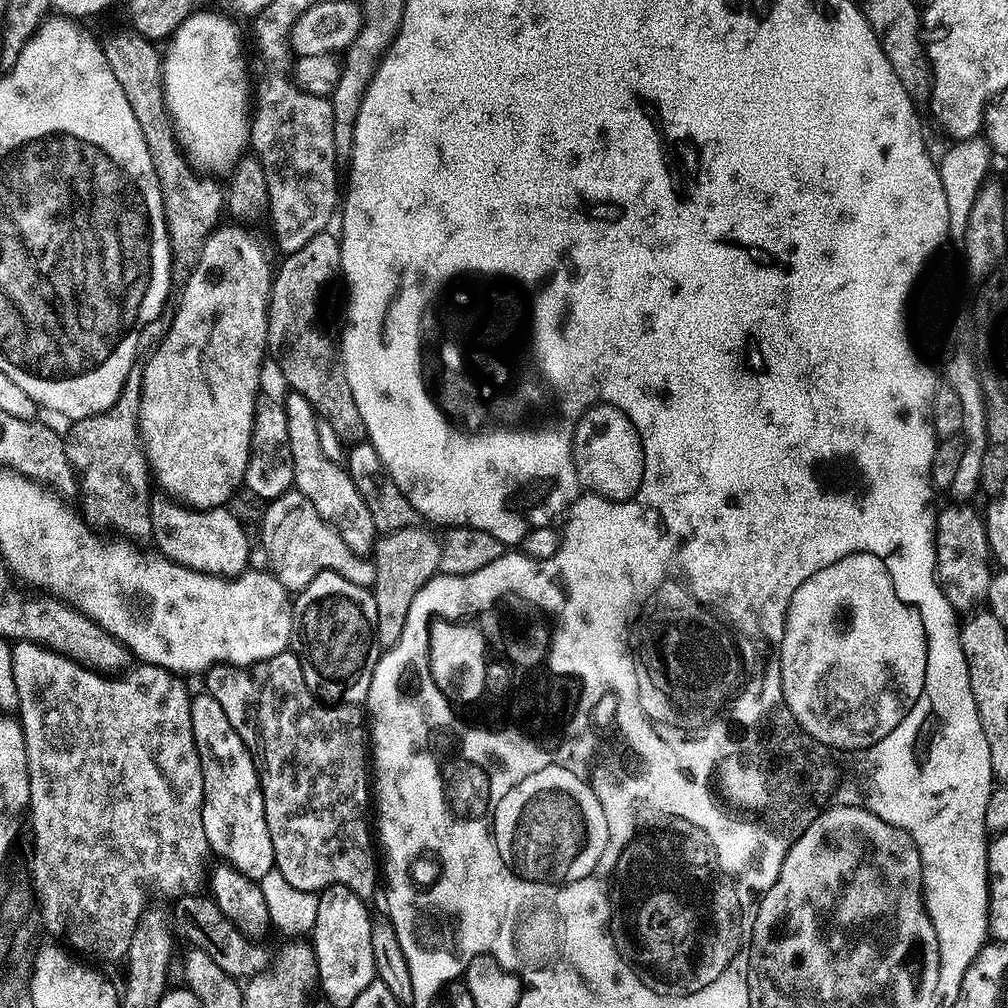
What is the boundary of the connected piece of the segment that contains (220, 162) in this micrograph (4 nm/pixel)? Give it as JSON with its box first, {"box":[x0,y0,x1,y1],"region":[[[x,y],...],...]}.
{"box":[163,10,250,177],"region":[[[197,10],[186,17],[167,41],[168,49],[163,49],[164,107],[187,163],[201,173],[204,171],[212,176],[227,177],[239,163],[240,157],[245,155],[250,144],[248,64],[244,61],[244,44],[240,41],[240,32],[236,29],[235,22],[219,16],[216,12],[204,11]]]}

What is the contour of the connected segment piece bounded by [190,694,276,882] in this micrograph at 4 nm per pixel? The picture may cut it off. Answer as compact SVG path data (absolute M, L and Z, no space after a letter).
M207 694L192 696L190 706L190 726L194 730L194 742L198 750L198 758L202 762L202 782L204 783L204 805L202 806L202 830L206 830L208 847L213 853L220 855L221 861L227 862L246 878L260 882L263 876L273 871L274 842L270 842L270 830L266 830L266 810L262 802L260 789L260 773L256 771L248 747L238 738L238 730L230 726L230 718L218 706L215 698Z

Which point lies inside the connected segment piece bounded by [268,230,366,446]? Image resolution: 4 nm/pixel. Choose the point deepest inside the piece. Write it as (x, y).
(302, 299)

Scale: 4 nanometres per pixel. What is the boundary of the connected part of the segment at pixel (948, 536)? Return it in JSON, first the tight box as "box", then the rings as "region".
{"box":[934,503,994,613],"region":[[[957,503],[948,508],[939,509],[936,516],[934,539],[936,541],[936,579],[940,581],[940,589],[944,591],[946,599],[952,603],[957,613],[971,613],[975,604],[983,605],[988,599],[990,582],[994,575],[993,569],[988,569],[990,564],[990,549],[988,547],[988,530],[985,521],[967,503]]]}

